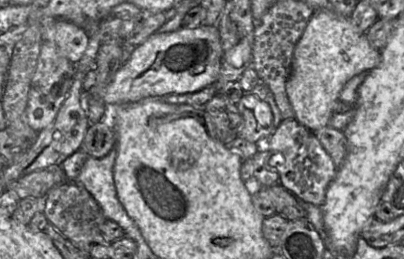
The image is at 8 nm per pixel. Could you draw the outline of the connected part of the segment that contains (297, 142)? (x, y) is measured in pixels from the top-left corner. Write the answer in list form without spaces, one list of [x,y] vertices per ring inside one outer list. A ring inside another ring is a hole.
[[[295,118],[283,120],[262,145],[270,152],[269,165],[279,174],[279,184],[298,200],[321,207],[325,201],[327,188],[336,177],[337,167],[315,133],[301,125]]]

